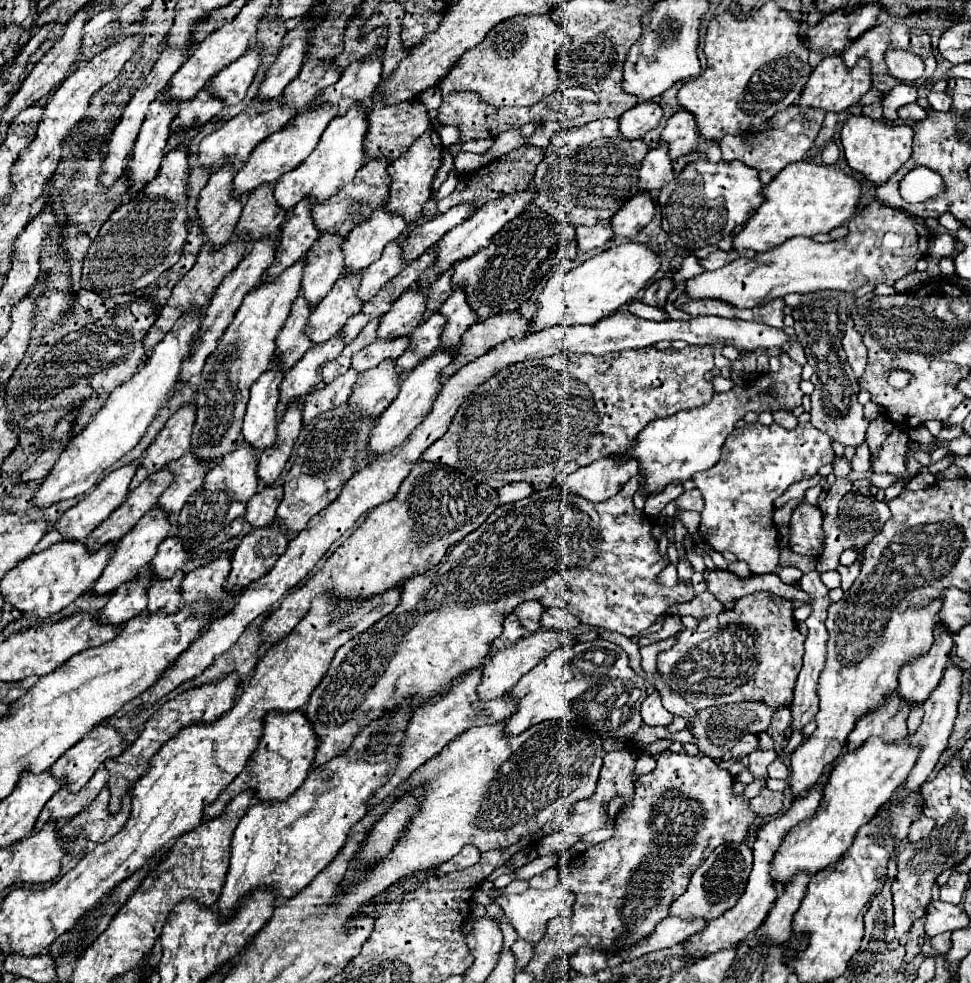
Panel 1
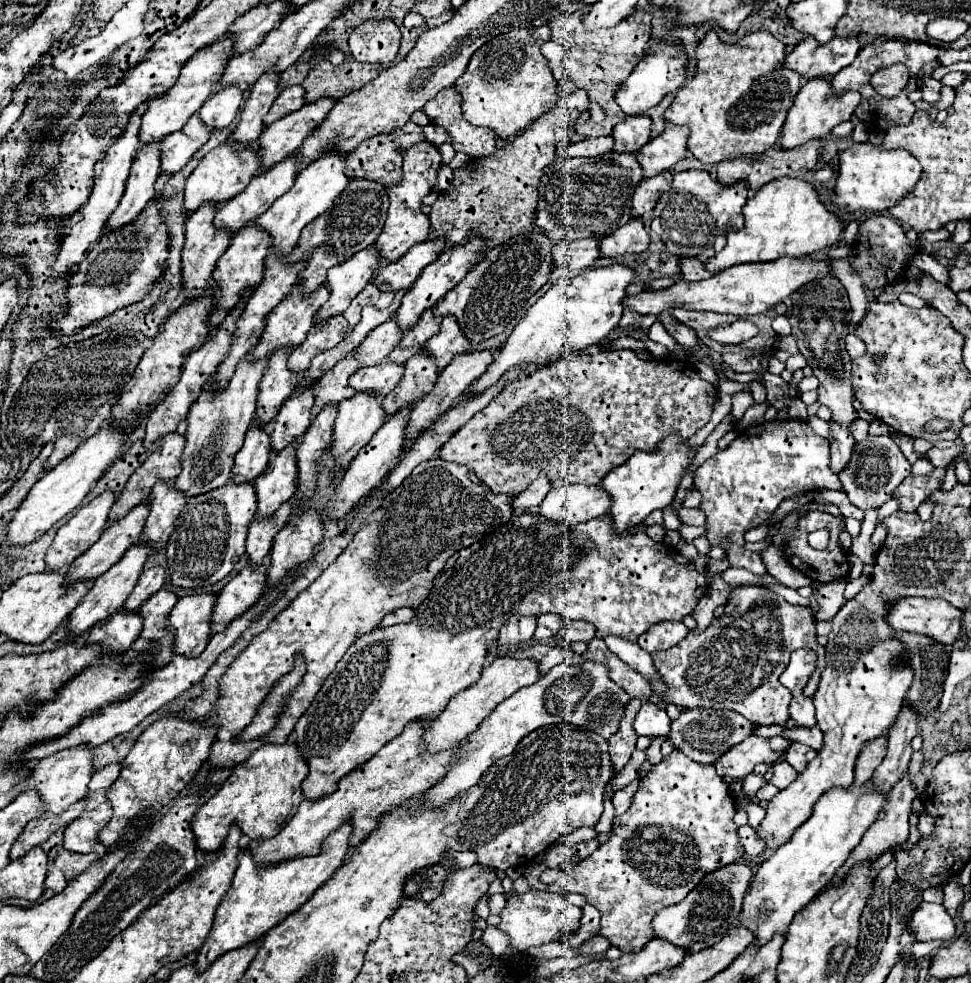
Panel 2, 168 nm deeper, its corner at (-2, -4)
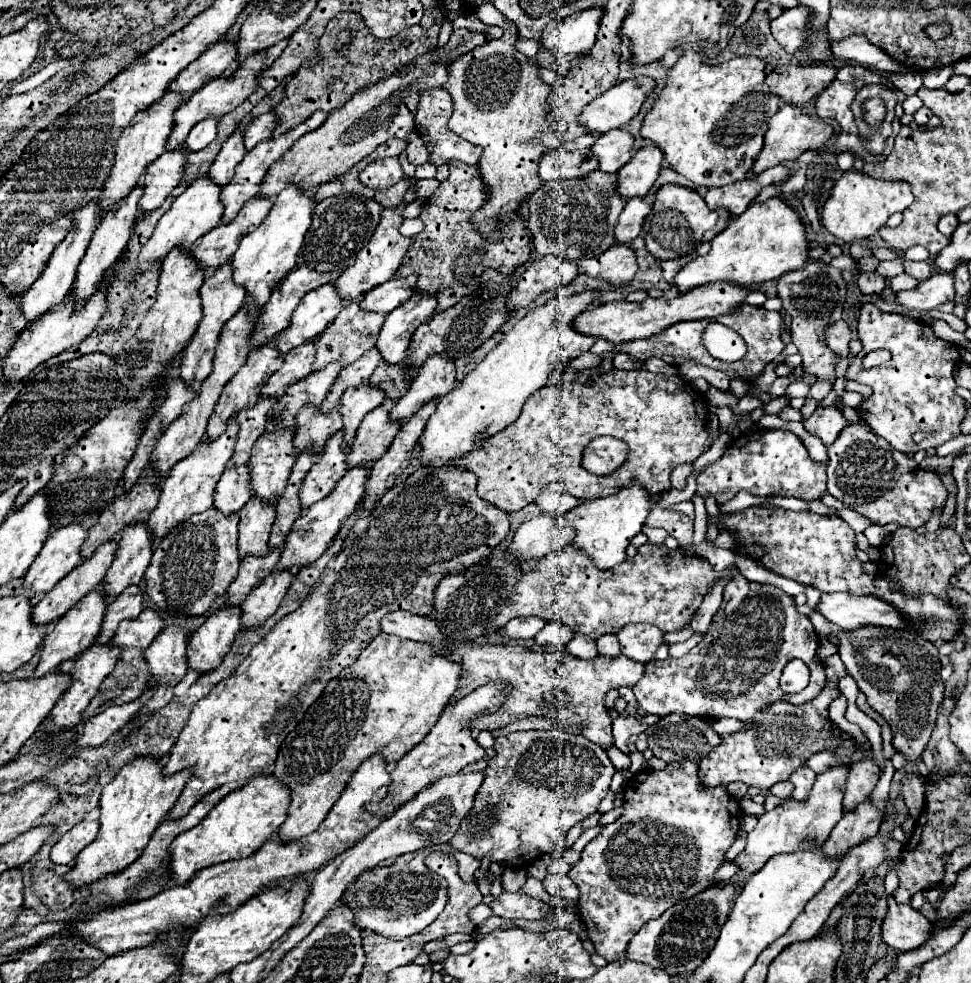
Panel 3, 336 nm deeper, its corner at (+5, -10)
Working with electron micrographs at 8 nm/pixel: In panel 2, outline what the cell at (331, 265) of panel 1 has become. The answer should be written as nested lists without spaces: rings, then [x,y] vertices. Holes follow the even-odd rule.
[[[297,282],[291,288],[291,294],[283,302],[279,302],[279,306],[275,306],[275,310],[271,310],[271,314],[267,316],[267,326],[263,330],[263,336],[261,336],[259,344],[255,346],[255,350],[253,350],[255,358],[263,358],[263,356],[275,352],[281,346],[295,348],[295,346],[299,346],[305,340],[305,334],[313,326],[313,316],[327,302],[327,298],[329,298],[331,292],[327,290],[327,284],[319,286],[319,290],[315,290],[315,294],[301,294],[301,292],[303,292],[303,288]]]

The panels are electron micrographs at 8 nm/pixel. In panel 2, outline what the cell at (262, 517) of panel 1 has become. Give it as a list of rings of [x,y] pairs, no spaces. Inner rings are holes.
[[[283,502],[285,506],[275,510],[275,514],[271,518],[267,518],[267,522],[255,522],[255,518],[251,520],[249,526],[249,536],[247,536],[247,554],[249,554],[249,562],[253,564],[261,564],[263,558],[267,556],[267,552],[273,546],[273,538],[275,534],[287,524],[289,516],[291,516],[291,502]]]

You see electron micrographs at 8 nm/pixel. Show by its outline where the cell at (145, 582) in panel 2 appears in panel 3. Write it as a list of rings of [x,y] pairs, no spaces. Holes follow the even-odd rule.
[[[138,586],[128,588],[128,592],[122,592],[120,596],[116,596],[104,614],[104,622],[100,626],[100,634],[98,634],[98,644],[108,644],[118,628],[118,624],[122,620],[128,618],[136,618],[142,612],[142,590]]]

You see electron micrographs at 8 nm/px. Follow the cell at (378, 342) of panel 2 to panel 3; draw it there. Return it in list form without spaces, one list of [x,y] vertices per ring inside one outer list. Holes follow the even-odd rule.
[[[370,348],[360,360],[356,360],[354,364],[346,366],[340,370],[338,378],[334,380],[328,396],[324,398],[324,402],[318,406],[318,412],[330,412],[334,406],[338,406],[340,396],[348,390],[348,388],[356,388],[360,384],[364,384],[372,372],[376,370],[376,366],[382,362],[380,352],[376,348]]]

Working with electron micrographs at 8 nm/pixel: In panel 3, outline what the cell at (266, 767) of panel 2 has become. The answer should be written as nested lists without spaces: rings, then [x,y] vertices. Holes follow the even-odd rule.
[[[262,776],[250,780],[244,788],[228,794],[196,828],[180,834],[170,850],[170,872],[174,884],[186,884],[200,868],[208,868],[218,862],[246,858],[254,854],[272,834],[276,834],[278,826],[286,820],[288,812],[288,788],[280,786],[274,776]]]

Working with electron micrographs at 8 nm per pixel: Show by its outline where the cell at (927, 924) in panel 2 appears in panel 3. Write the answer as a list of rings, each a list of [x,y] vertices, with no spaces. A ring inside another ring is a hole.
[[[888,898],[888,914],[882,924],[882,940],[896,952],[908,952],[918,948],[932,936],[932,924],[910,904],[898,904]]]

